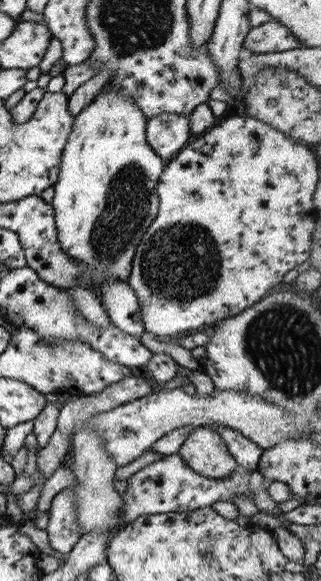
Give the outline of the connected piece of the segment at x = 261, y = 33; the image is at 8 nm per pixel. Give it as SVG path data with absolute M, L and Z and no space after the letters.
M270 20L249 30L243 39L240 57L252 53L283 52L298 47L299 39L285 25Z

